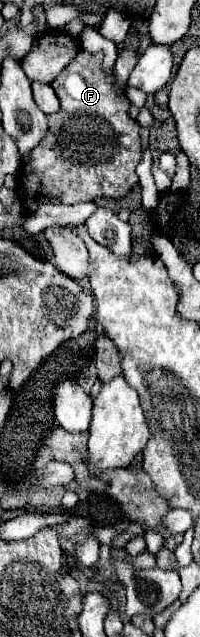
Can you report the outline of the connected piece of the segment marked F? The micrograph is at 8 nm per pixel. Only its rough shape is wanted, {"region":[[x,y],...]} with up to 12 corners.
{"region":[[83,48],[51,82],[61,108],[17,170],[25,212],[123,198],[139,124]]}

